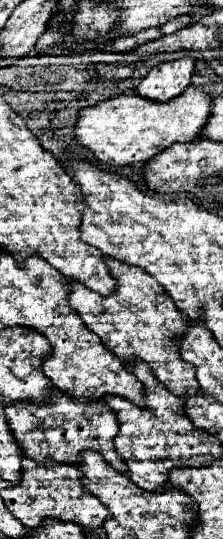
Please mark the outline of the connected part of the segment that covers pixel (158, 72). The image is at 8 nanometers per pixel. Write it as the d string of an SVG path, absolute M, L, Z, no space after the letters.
M192 58L164 62L148 72L148 76L138 84L136 94L146 100L168 102L188 88L192 74L194 74Z

